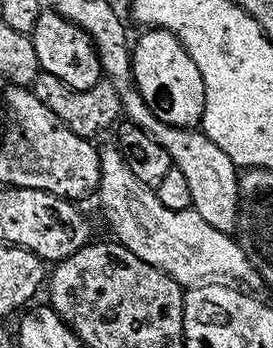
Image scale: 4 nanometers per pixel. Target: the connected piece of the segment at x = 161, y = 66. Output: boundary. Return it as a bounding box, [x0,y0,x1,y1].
[131,28,204,129]

